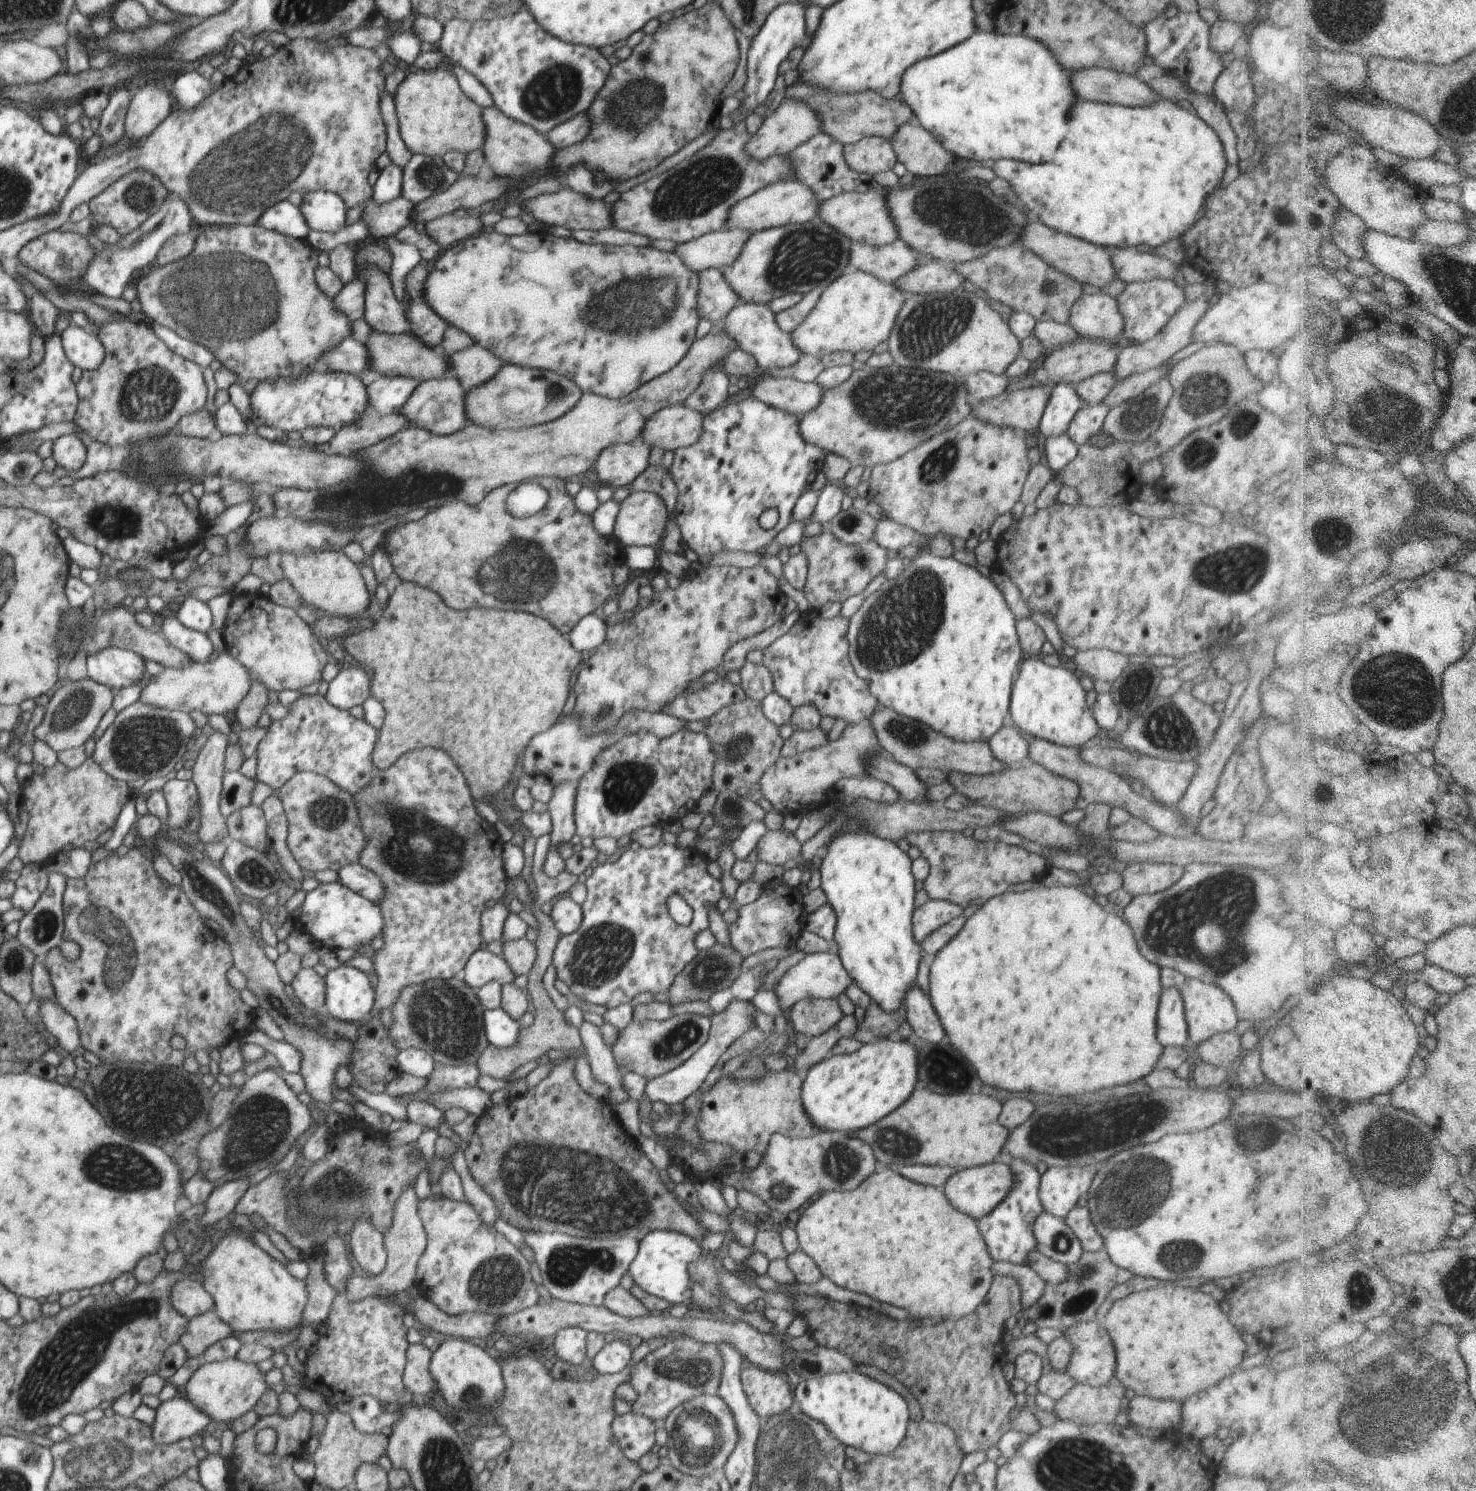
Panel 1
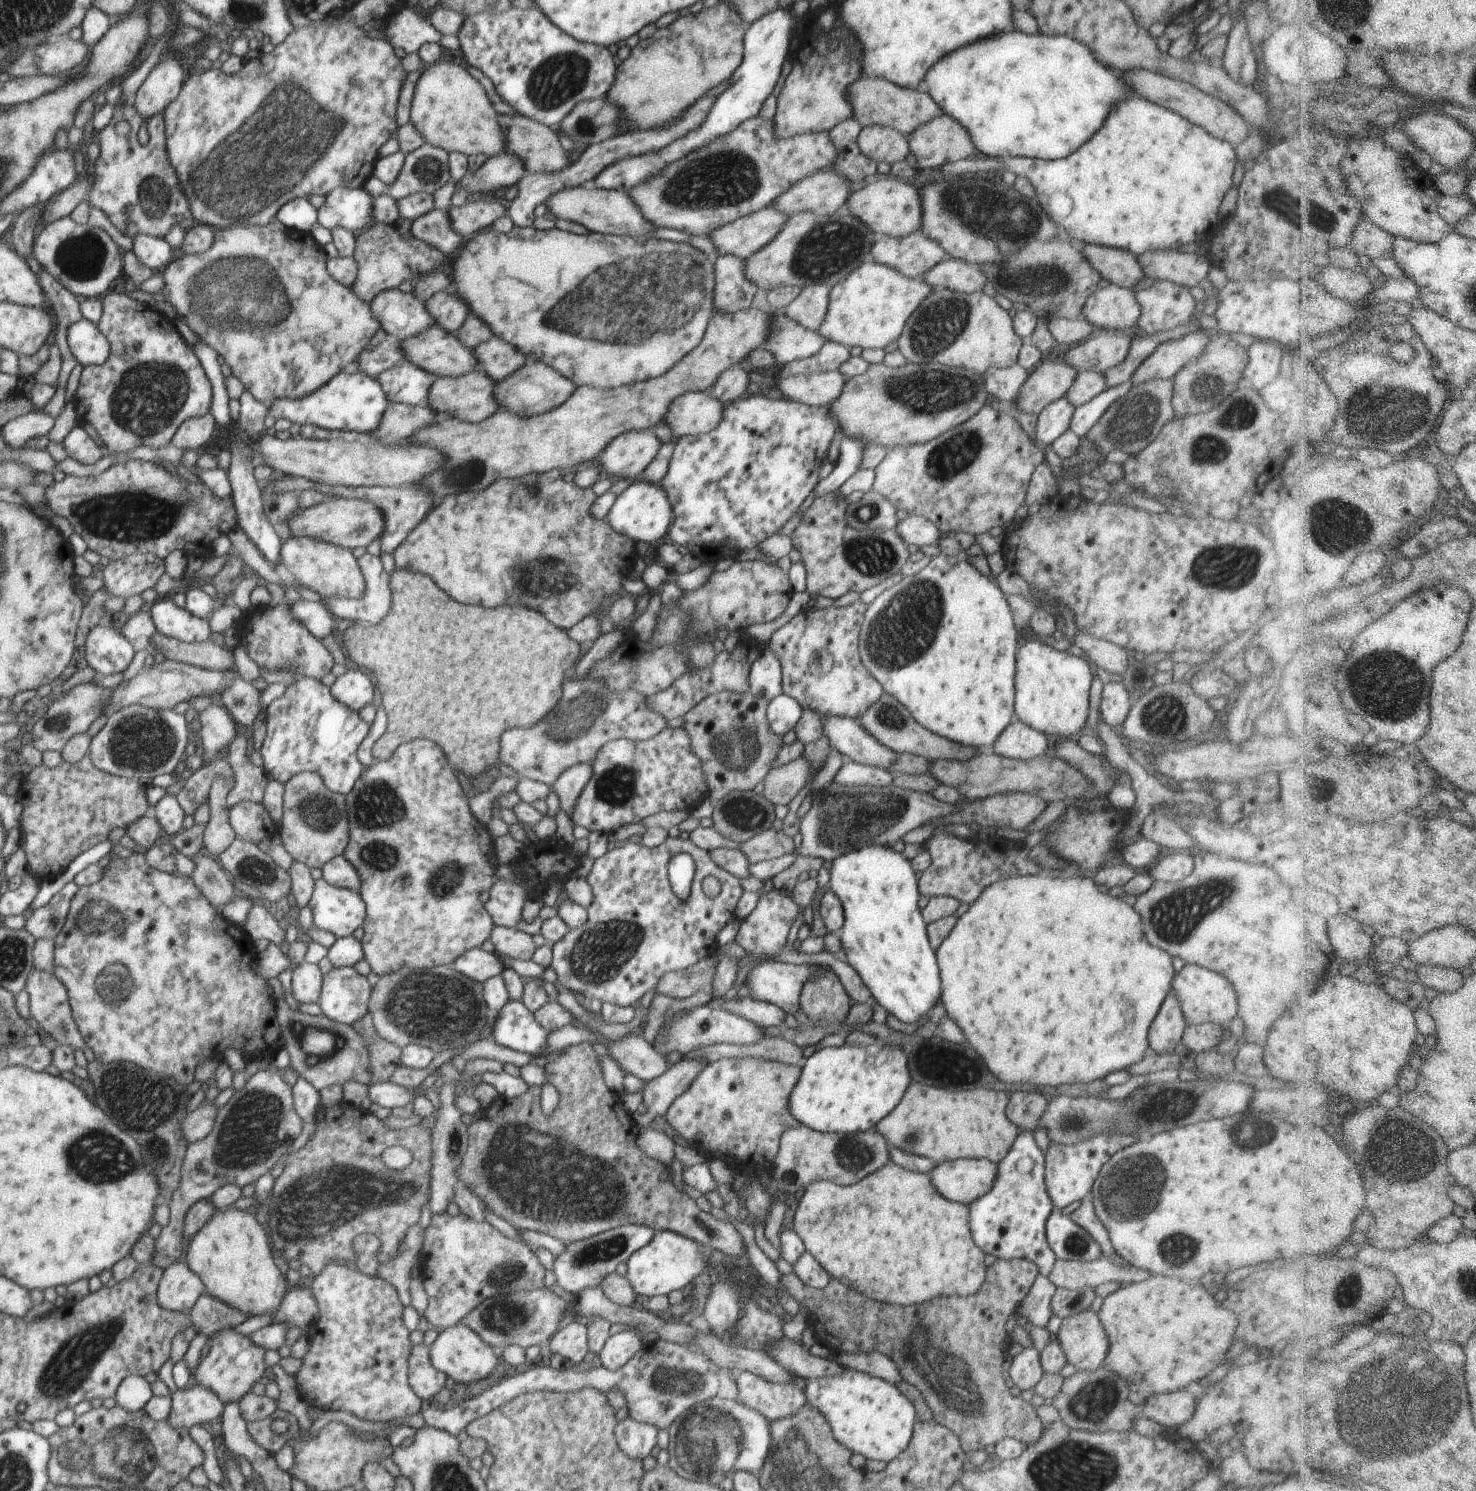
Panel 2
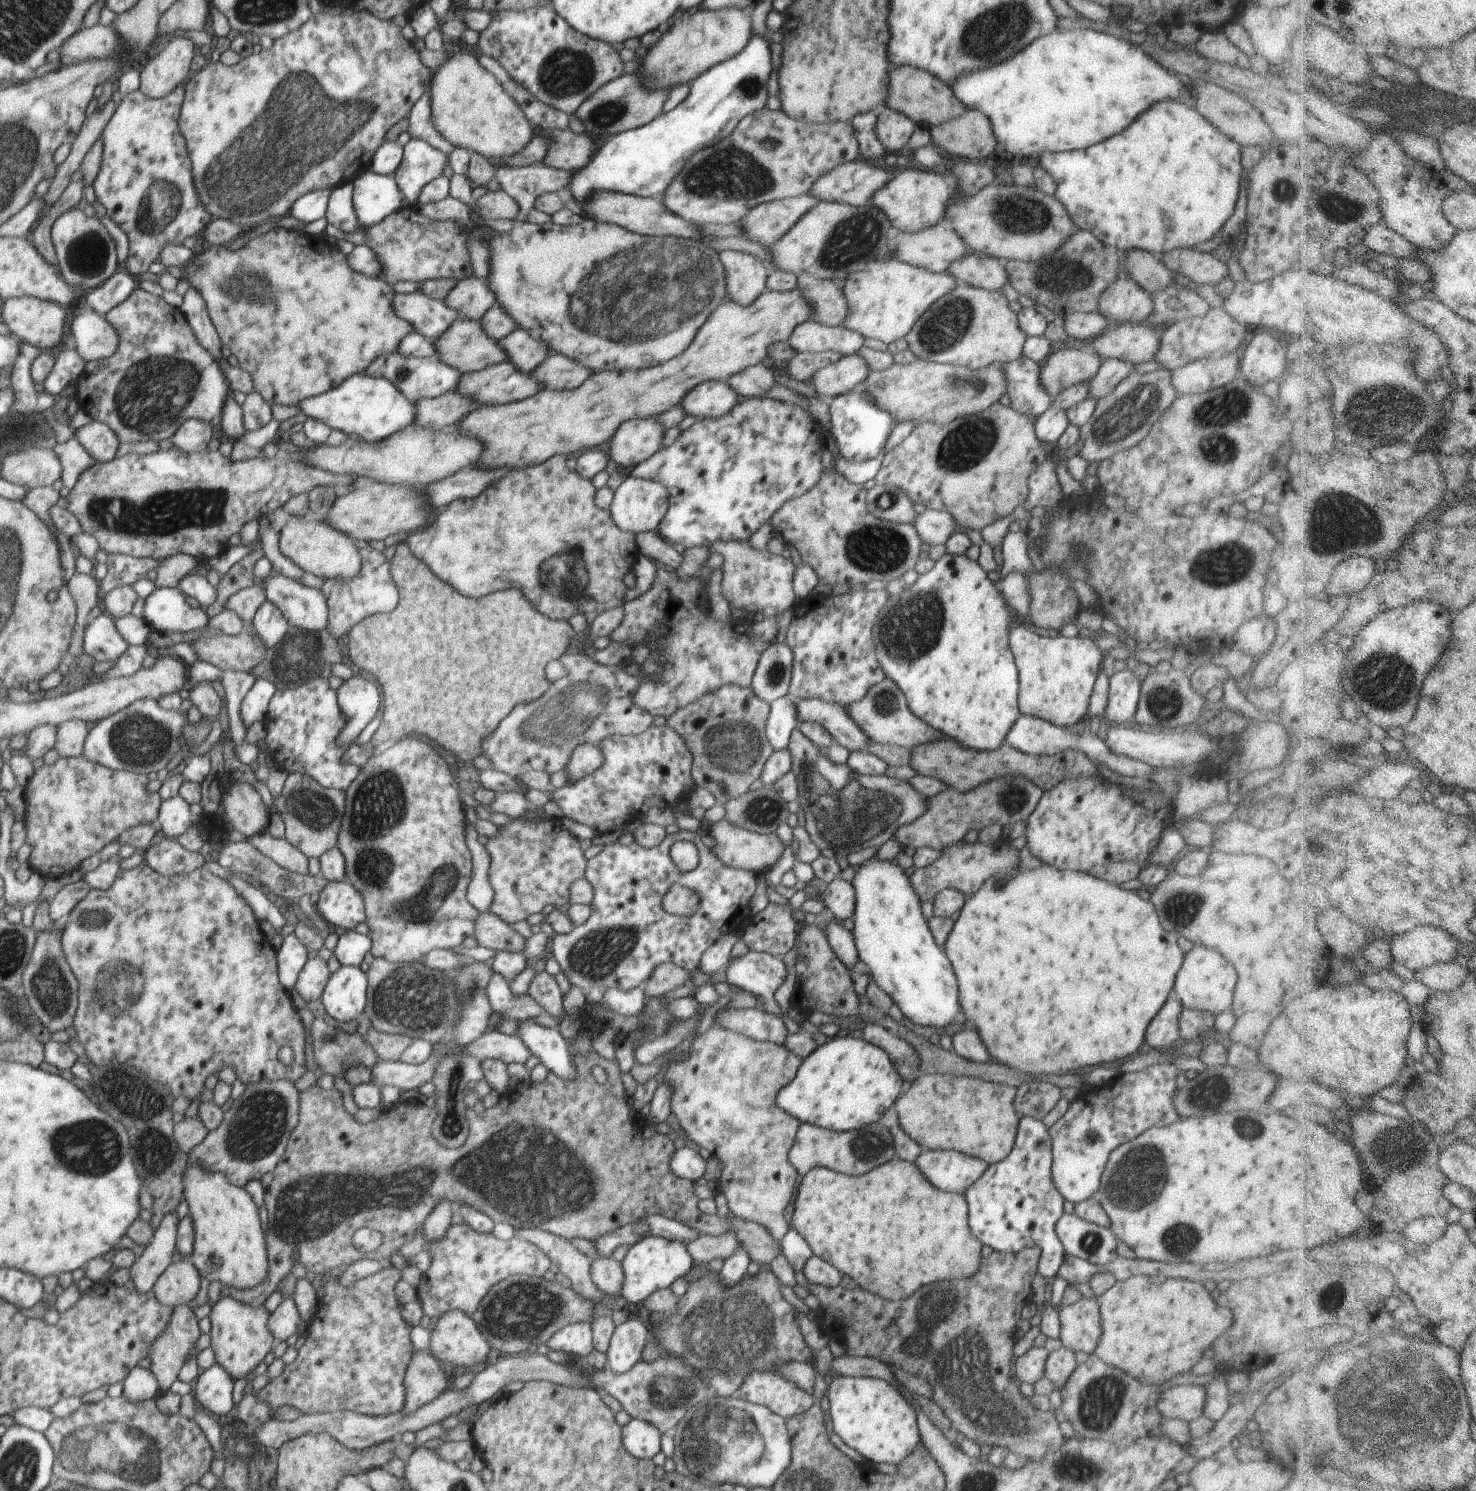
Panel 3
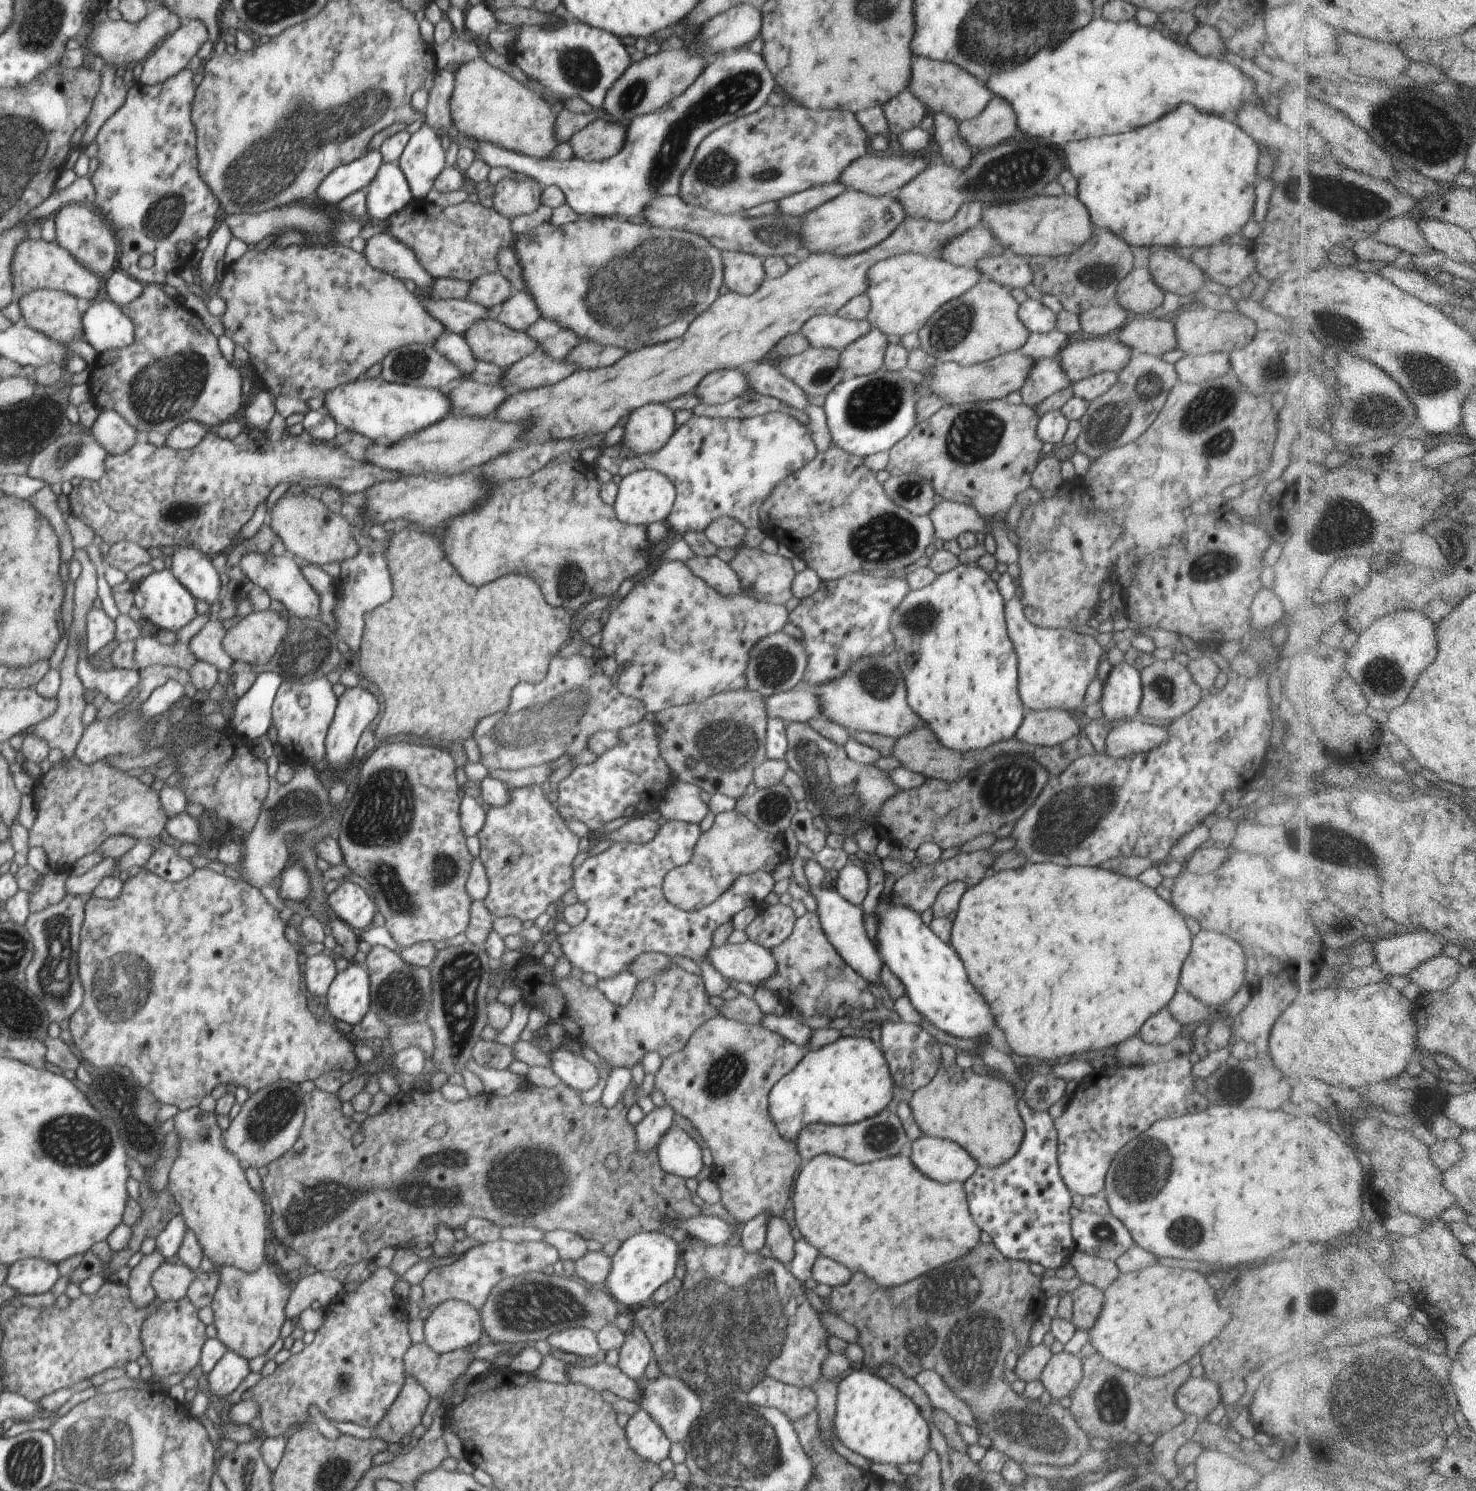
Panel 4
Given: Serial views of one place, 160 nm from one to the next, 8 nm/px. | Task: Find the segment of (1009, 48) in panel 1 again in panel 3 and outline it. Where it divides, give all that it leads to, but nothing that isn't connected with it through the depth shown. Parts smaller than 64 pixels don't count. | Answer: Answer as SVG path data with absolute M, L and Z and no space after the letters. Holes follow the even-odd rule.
M1089 28L1061 30L1040 36L1024 52L1014 54L1004 64L1000 62L966 76L958 76L949 83L954 96L958 96L966 108L978 110L992 120L996 142L1002 146L1005 143L1006 152L1016 162L1026 158L1030 160L1030 156L1042 156L1042 152L1069 152L1099 144L1124 132L1138 114L1150 110L1162 100L1187 101L1193 87L1189 79L1158 64L1154 56L1146 54L1142 45L1130 44L1124 38Z

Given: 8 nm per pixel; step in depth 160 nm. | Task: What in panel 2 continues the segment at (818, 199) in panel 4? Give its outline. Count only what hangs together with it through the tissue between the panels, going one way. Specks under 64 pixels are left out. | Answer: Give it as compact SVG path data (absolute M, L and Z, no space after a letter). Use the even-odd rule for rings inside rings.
M764 207L713 230L709 237L719 257L732 255L744 261L778 234L787 216L772 207Z

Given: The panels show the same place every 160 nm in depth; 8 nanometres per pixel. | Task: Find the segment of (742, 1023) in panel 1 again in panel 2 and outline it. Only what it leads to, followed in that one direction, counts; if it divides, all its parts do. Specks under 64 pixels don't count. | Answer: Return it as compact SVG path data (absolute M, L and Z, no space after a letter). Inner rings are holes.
M679 1058L668 1072L649 1080L643 1090L646 1112L631 1114L635 1125L646 1128L656 1116L664 1116L674 1100L690 1088L707 1063L704 1058Z

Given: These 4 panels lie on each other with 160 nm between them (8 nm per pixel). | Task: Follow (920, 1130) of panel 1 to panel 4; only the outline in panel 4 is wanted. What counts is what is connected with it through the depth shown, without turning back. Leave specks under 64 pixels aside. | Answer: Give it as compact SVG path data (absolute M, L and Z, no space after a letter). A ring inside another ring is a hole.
M954 1065L939 1067L934 1078L916 1090L908 1105L922 1135L952 1140L960 1144L979 1166L998 1167L1008 1163L1020 1150L1026 1126L1019 1114L1014 1087L1000 1088L1009 1082L988 1078L971 1069Z

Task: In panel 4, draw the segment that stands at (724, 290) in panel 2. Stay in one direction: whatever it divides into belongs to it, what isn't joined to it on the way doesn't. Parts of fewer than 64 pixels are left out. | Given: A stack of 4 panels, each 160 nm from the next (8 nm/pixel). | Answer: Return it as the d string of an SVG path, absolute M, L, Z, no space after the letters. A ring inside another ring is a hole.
M724 251L722 259L723 284L731 292L749 296L759 290L760 284L767 278L762 257L744 252Z

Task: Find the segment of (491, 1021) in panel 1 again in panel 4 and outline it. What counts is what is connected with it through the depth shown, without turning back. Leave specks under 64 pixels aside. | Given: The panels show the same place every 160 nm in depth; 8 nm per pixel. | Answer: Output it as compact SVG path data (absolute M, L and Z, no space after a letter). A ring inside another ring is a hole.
M559 1047L550 1054L551 1070L560 1081L577 1091L587 1091L598 1084L598 1066L591 1064L584 1056Z

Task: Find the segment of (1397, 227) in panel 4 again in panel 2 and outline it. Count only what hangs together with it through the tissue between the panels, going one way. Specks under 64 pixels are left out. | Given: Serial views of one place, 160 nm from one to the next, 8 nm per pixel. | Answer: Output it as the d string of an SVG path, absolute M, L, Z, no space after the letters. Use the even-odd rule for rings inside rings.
M1366 216L1356 227L1352 247L1360 256L1373 258L1393 258L1397 236L1390 234Z

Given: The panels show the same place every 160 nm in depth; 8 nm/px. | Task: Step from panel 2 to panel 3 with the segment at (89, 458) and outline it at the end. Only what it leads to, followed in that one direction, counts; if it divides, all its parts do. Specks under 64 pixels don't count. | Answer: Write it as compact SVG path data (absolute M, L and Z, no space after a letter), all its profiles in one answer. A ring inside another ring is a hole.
M93 422L75 430L76 440L86 452L97 462L113 460L119 449L120 440L114 428L106 426L106 422Z

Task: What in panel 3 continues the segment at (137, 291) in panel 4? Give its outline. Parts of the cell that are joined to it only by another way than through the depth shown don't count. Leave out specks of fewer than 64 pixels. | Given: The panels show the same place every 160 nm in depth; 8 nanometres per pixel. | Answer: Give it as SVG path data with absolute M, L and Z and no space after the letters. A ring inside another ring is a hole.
M120 268L113 276L110 276L103 284L93 291L85 293L86 304L94 312L105 316L118 304L125 302L138 287L139 281L123 268Z

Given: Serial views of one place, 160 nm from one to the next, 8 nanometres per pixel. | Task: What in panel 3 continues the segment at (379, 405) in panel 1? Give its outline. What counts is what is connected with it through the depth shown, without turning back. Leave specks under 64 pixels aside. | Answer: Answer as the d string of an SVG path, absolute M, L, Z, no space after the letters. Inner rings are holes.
M396 352L386 356L386 364L381 369L380 376L394 384L408 400L418 402L418 400L441 396L450 390L457 390L464 373L437 358L402 356Z

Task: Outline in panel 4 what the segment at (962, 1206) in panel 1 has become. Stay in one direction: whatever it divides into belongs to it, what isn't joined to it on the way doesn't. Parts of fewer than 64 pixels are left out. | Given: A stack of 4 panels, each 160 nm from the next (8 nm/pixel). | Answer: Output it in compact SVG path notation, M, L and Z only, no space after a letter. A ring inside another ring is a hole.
M925 1135L912 1142L910 1160L921 1174L941 1184L964 1184L979 1166L960 1144Z

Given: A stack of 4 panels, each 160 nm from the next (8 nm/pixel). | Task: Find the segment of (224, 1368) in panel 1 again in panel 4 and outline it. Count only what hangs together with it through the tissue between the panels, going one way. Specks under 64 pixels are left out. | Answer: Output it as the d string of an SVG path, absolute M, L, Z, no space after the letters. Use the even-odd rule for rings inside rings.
M265 1256L265 1262L255 1272L244 1272L234 1266L222 1266L219 1284L212 1300L213 1324L218 1331L217 1338L238 1356L250 1361L263 1356L280 1337L280 1330L288 1319L286 1304L292 1294L290 1271L282 1269Z

